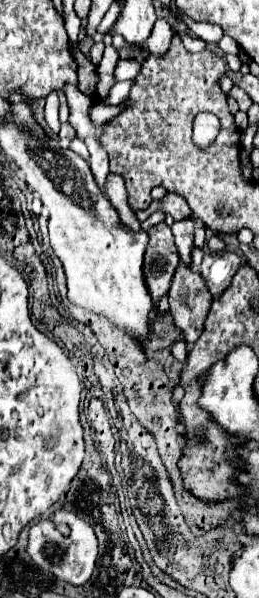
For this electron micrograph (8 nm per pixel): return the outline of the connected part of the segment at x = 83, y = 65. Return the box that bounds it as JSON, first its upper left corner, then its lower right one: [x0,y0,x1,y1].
[75,47,99,101]

